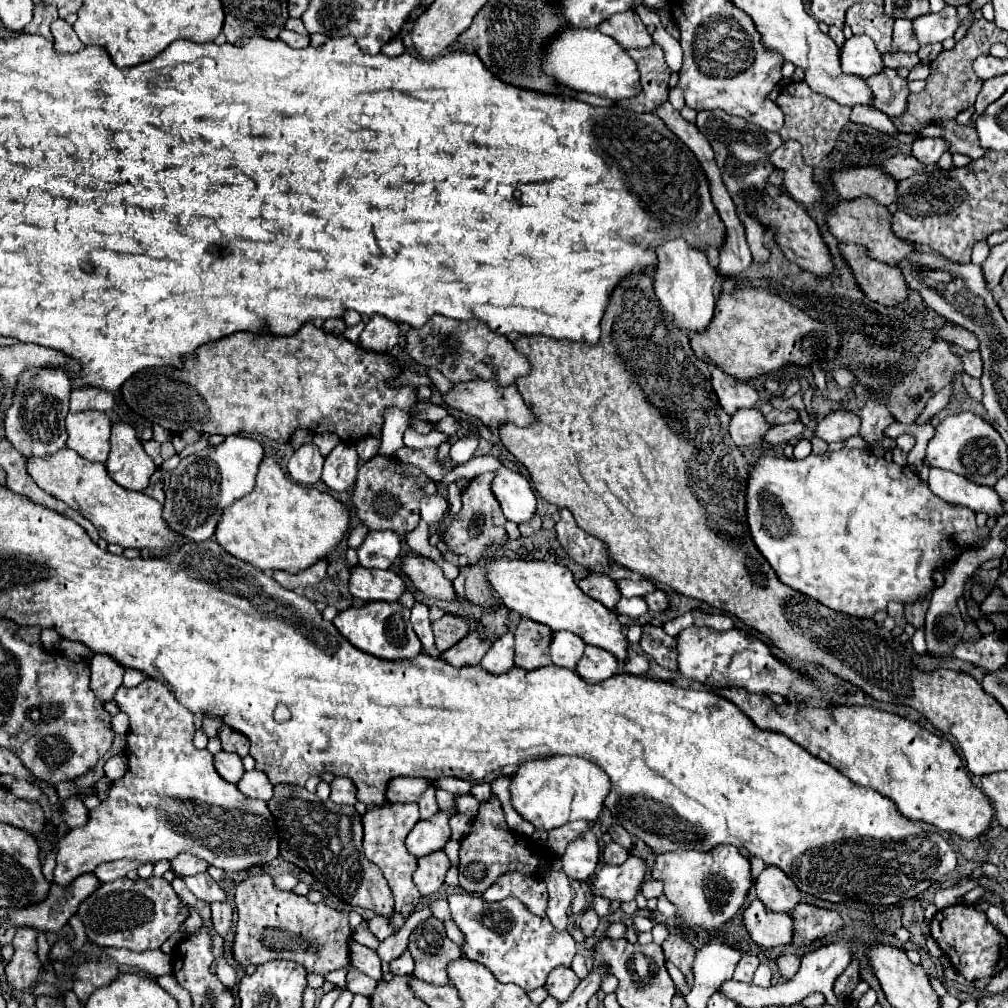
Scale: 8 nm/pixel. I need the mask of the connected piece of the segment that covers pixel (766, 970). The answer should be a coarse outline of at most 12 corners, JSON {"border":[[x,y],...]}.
{"border":[[761,963],[752,982],[759,987],[771,985],[772,971]]}

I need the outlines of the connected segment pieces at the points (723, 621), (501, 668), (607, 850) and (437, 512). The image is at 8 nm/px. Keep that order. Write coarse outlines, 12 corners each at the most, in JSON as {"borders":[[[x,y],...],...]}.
{"borders":[[[692,609],[695,625],[717,631],[734,628],[728,615],[703,615]],[[514,635],[490,647],[480,665],[504,673],[514,665]],[[608,843],[602,859],[608,865],[622,865],[630,851]],[[442,495],[424,497],[420,515],[430,527],[438,525],[448,509]]]}

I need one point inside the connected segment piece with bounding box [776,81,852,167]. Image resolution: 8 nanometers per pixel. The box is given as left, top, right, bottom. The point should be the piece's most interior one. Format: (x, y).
(816, 121)

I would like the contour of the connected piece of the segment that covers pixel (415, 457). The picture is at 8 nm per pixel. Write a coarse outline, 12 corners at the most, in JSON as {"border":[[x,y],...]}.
{"border":[[402,447],[396,457],[420,467],[432,481],[456,467],[436,463],[436,449]]}

